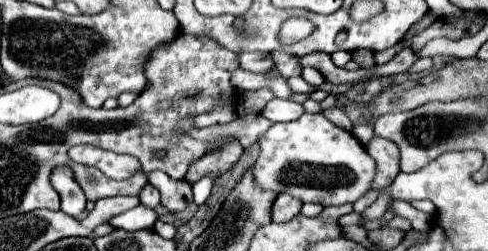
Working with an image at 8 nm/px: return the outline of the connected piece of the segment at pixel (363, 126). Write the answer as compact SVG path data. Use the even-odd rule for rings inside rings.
M359 123L359 125L353 127L353 133L355 133L355 137L357 137L363 145L367 145L367 143L371 141L371 137L373 137L373 127L371 127L369 123Z

